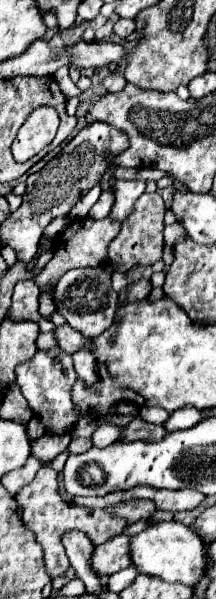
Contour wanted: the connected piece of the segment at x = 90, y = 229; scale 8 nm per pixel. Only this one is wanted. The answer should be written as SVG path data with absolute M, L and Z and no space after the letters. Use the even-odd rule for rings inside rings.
M82 218L78 222L72 222L68 230L64 230L64 240L60 238L60 244L54 244L54 256L52 260L32 278L38 288L42 290L40 294L40 314L42 318L50 318L56 312L56 302L54 302L54 286L62 274L66 274L70 268L98 268L108 264L108 244L116 238L116 232L120 232L120 222L112 222L110 218L104 220L92 220L92 218Z

